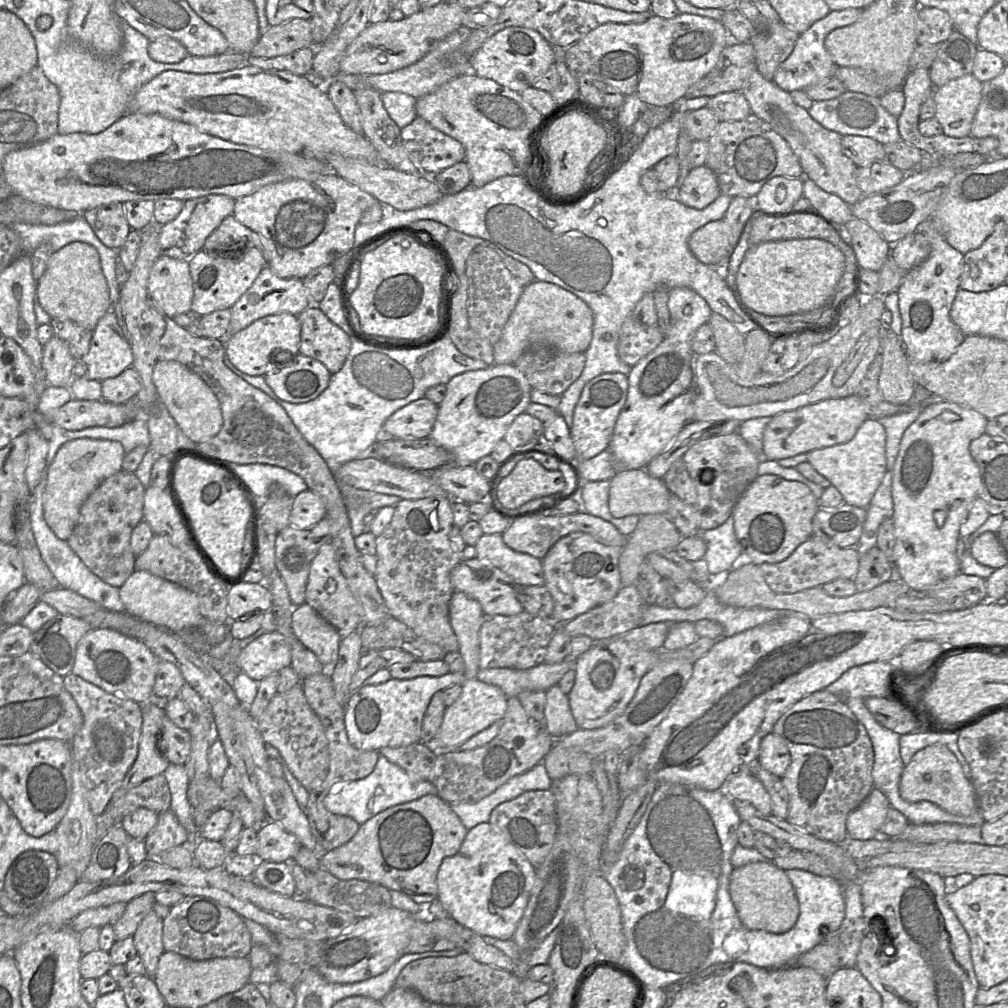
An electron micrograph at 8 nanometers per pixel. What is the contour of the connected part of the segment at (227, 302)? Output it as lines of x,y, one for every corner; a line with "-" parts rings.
244,241
244,244
221,252
206,252
201,249
188,259
188,263
193,280
191,310
204,316
217,310
230,309
254,283
267,265
267,259
263,250

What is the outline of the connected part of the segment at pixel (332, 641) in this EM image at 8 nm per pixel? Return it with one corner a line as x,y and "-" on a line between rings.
305,602
293,607
291,627
296,638
313,652
325,668
332,668
337,662
339,644
342,634
325,621
312,607

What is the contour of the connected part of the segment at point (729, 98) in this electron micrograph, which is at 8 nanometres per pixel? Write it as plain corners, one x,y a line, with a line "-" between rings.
739,91
721,93
708,99
706,107
720,122
741,121
751,114
750,106

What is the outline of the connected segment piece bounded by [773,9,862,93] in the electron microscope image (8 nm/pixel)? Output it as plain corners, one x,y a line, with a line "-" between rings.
862,9
830,10
824,18
816,21
809,29
799,35
793,51
776,70
773,82
782,90
790,93
795,90
804,90
821,80
834,77
838,66
835,65
826,51
824,40
831,31
855,23
860,18
861,13

